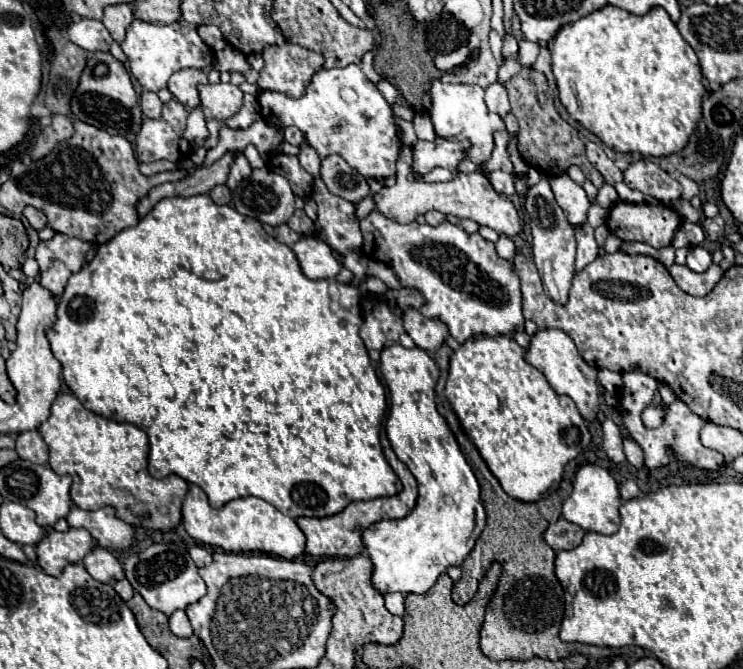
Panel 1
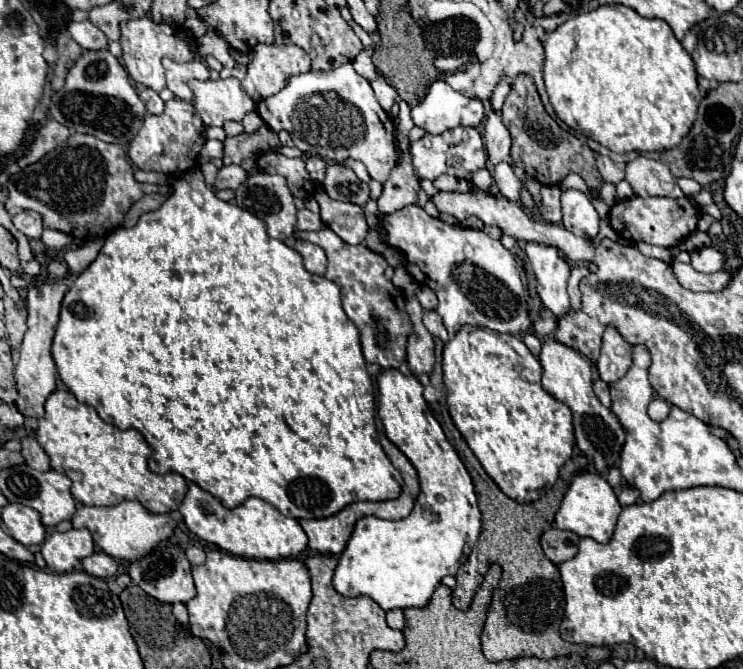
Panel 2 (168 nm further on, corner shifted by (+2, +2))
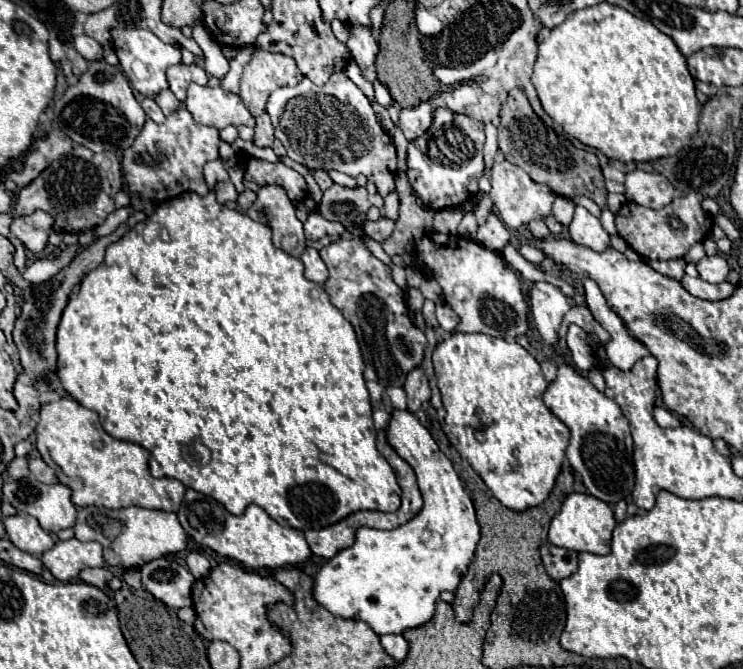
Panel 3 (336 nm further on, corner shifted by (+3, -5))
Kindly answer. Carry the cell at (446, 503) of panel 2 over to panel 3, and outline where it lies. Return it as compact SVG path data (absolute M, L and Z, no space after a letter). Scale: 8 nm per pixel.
M394 410L386 428L386 438L390 446L400 454L400 458L404 458L414 468L418 488L424 496L424 508L416 514L416 518L394 530L356 530L356 542L350 548L340 550L334 558L330 558L314 578L314 598L320 606L324 606L336 616L360 618L368 622L378 636L404 632L408 628L416 628L428 622L434 614L434 604L440 598L440 594L444 590L456 590L458 582L468 570L468 564L480 540L480 526L468 490L460 482L446 454L438 452L436 440L420 424L416 414L412 414L410 410Z

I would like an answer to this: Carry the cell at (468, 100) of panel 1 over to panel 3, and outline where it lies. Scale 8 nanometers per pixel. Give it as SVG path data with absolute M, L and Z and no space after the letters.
M438 94L438 96L432 96L428 102L422 102L420 106L416 108L410 108L410 110L402 110L400 112L400 126L406 134L408 140L416 140L418 136L422 136L434 122L434 112L436 108L446 108L446 102L444 98Z

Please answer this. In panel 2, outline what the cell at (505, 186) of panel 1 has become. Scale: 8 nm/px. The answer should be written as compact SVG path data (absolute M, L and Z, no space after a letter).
M497 163L495 165L495 173L493 179L501 191L501 195L509 201L519 201L521 197L521 181L517 179L517 175L513 173L509 163Z

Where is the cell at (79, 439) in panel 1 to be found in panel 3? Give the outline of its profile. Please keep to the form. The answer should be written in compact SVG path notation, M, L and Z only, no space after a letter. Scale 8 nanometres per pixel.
M72 398L44 404L36 426L36 448L42 460L56 470L62 484L72 490L76 506L126 508L142 506L162 512L178 512L184 498L184 484L174 478L152 478L148 470L148 450L140 444L116 440L104 432L98 414L80 406Z

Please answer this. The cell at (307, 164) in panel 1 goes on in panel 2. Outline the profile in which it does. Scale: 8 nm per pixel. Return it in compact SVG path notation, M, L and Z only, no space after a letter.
M305 159L305 165L307 165L307 171L309 171L309 175L311 175L313 181L321 183L325 179L327 165L321 159Z

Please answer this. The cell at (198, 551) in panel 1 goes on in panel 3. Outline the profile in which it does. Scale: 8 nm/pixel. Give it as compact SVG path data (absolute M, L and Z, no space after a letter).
M190 552L190 556L186 558L186 566L194 578L204 578L204 574L208 574L210 570L210 562L200 552Z

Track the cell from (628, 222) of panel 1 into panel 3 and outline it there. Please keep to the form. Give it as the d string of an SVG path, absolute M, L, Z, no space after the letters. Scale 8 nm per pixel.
M688 194L682 198L674 198L668 206L660 210L644 208L636 202L626 202L620 212L616 214L616 228L618 234L628 242L632 250L636 250L640 256L652 260L670 260L670 258L682 258L688 254L692 244L698 240L704 240L710 234L712 218L708 212L702 210L700 200L704 196L700 194Z

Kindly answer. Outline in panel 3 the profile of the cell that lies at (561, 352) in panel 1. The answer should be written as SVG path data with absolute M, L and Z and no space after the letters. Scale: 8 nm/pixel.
M566 362L558 366L556 378L548 384L544 392L544 404L570 428L570 444L566 448L566 458L570 466L582 476L582 482L588 492L608 502L610 506L618 500L630 500L630 492L634 486L634 444L628 420L624 418L620 406L616 406L616 402L598 392L586 376L582 376Z

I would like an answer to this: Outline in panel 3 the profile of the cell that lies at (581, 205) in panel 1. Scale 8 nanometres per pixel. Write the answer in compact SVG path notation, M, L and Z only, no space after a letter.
M584 206L574 208L574 218L568 226L568 234L576 244L582 244L596 252L606 250L610 246L608 232L600 226L600 220L592 216Z

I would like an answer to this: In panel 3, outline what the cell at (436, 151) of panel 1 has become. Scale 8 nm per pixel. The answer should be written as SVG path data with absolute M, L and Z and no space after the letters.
M438 108L432 128L412 140L408 148L408 178L416 196L432 210L462 206L478 194L478 176L484 170L482 162L484 130L472 118Z

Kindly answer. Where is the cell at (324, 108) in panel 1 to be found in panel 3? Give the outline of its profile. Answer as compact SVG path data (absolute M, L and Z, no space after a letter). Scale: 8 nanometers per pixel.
M336 72L324 86L302 78L296 86L284 86L270 94L266 112L272 118L274 134L284 144L288 156L306 168L338 170L352 178L364 174L374 182L380 196L394 190L396 148L382 130L364 92L344 74Z

